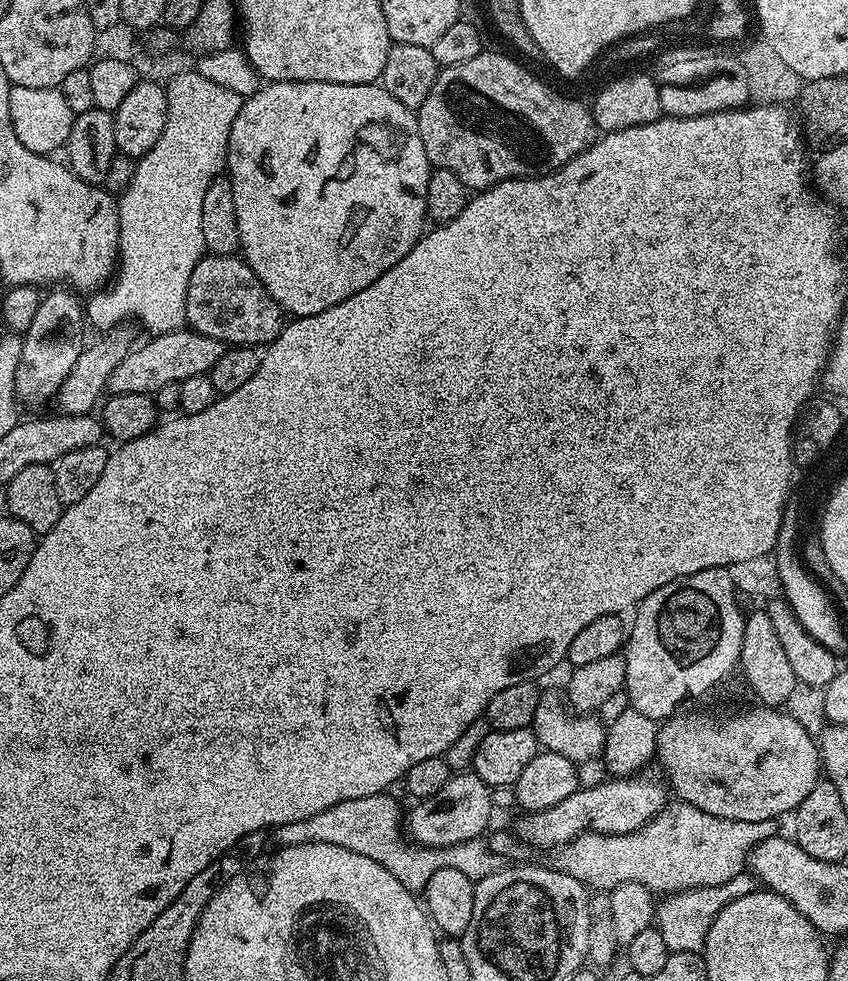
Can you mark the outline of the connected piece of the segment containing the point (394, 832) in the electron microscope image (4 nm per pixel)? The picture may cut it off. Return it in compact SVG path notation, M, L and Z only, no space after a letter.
M392 794L338 802L322 810L322 814L314 814L314 818L283 824L275 829L274 836L277 840L275 843L285 848L310 842L330 842L330 846L346 846L346 850L354 850L354 854L366 854L366 858L374 858L374 862L386 866L386 870L390 870L390 874L394 874L394 878L398 878L398 882L414 894L423 893L426 882L430 882L430 874L439 868L457 868L475 882L500 871L506 864L506 860L484 838L458 842L449 848L426 848L422 844L409 842L402 831L402 812L400 816L400 808Z

